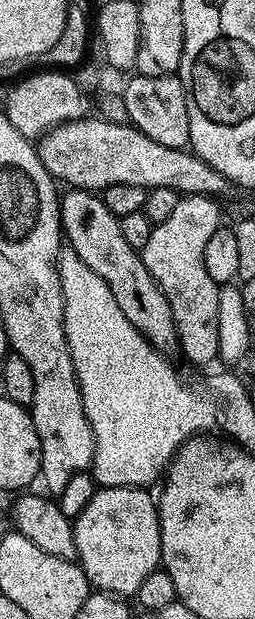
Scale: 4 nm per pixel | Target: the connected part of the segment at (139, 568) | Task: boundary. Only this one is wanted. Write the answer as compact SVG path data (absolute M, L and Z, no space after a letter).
M139 486L99 488L73 520L77 562L89 584L115 596L133 596L142 580L159 568L161 557L160 514L155 498Z

